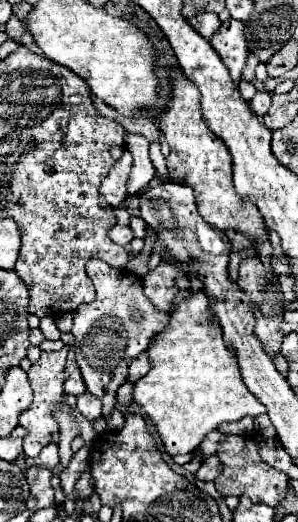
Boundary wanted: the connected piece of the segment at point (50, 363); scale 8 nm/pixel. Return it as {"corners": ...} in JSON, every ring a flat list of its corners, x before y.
{"corners":[[63,347,61,351,43,351,41,359,27,373,29,375,29,383,33,387,33,393,35,393,35,399,33,399,31,407,19,415,19,425,23,425,27,429,25,443,23,443,23,449,25,449,27,457,37,457,39,451,53,441,53,435,59,433,59,425,57,425,57,421,53,417,53,411,65,399,65,393,63,393,65,359,67,359,67,347]]}

